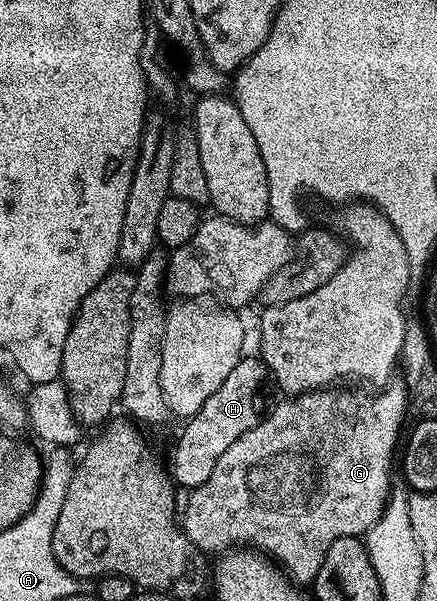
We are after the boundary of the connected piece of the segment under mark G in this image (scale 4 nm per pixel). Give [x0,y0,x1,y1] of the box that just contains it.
[181,384,408,583]

